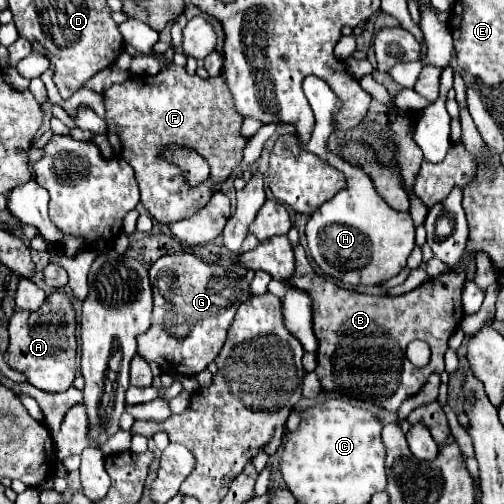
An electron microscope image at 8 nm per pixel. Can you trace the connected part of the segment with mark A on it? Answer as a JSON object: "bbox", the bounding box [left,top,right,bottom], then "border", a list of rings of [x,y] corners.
{"bbox":[6,292,76,392],"border":[[[54,292],[46,298],[44,306],[38,312],[16,310],[10,318],[10,346],[6,350],[8,366],[24,372],[28,382],[44,392],[64,392],[72,386],[76,370],[76,322],[74,308],[68,296]]]}

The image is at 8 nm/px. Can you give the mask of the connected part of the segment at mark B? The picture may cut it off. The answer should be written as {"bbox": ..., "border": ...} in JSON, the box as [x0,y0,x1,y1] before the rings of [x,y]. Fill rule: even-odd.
{"bbox":[286,244,466,412],"border":[[[300,244],[294,248],[294,260],[296,260],[294,274],[286,280],[286,284],[306,292],[312,298],[314,334],[318,338],[316,374],[318,374],[324,390],[340,392],[358,404],[380,406],[380,408],[386,408],[390,412],[396,412],[408,396],[416,394],[426,384],[426,380],[432,372],[442,372],[444,354],[448,350],[448,338],[452,336],[452,332],[460,326],[460,322],[464,318],[460,294],[462,294],[462,286],[466,282],[466,276],[462,270],[460,272],[448,270],[436,278],[430,278],[428,282],[424,282],[416,290],[402,294],[402,296],[370,296],[370,294],[344,290],[344,288],[336,286],[332,280],[326,280],[320,274],[316,274],[316,270],[310,266],[306,252]],[[412,340],[424,340],[432,350],[430,362],[424,368],[416,368],[406,358],[406,346]]]}

